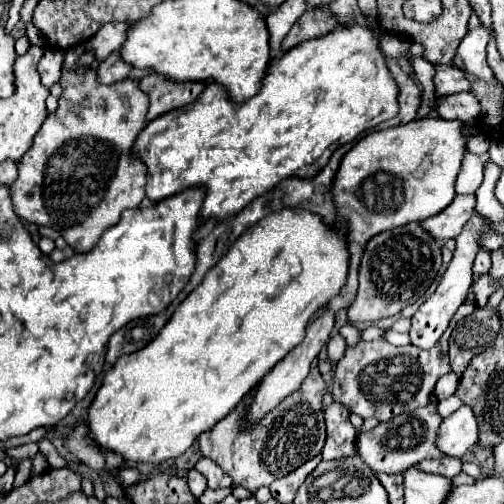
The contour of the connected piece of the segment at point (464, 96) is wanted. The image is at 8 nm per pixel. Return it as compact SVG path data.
M461 92L461 94L453 94L453 96L443 96L439 102L439 114L445 120L469 120L469 118L477 118L481 112L481 102L477 102L477 96L471 92Z

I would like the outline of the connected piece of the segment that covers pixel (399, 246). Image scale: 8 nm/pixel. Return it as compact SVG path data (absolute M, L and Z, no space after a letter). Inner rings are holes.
M409 222L407 226L399 226L387 232L381 232L377 236L373 236L363 250L361 256L361 264L359 264L359 292L357 298L353 300L353 304L347 310L349 322L357 324L357 322L375 322L379 318L387 318L393 314L399 314L407 304L413 304L415 300L419 300L425 290L431 286L431 282L437 276L437 270L441 268L441 246L437 244L437 240L421 228L419 222Z

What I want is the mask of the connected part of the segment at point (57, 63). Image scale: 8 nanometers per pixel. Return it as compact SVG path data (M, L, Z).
M45 48L45 54L41 56L41 62L37 66L41 82L49 88L55 82L59 82L59 74L61 74L61 64L63 64L63 54L57 50L49 50Z

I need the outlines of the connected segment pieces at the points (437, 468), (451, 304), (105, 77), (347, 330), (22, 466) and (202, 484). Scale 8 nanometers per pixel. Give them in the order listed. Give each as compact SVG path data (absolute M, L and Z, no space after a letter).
M441 456L437 460L425 460L425 462L417 464L417 468L425 470L425 472L431 472L431 474L441 474L441 476L453 478L461 470L461 460L459 458Z
M473 216L473 218L465 224L463 232L457 236L457 248L455 248L455 252L453 252L453 260L449 262L449 268L447 268L447 272L445 272L441 284L437 286L437 290L433 292L433 296L431 296L429 300L425 300L425 302L419 306L419 310L415 312L415 316L411 318L411 332L409 332L411 344L415 344L415 346L419 346L419 348L425 348L425 350L431 348L431 346L441 338L441 334L447 330L447 326L449 326L453 314L457 312L457 308L465 302L467 292L469 292L469 288L471 288L471 284L473 284L471 266L473 266L475 254L481 250L481 246L479 246L479 234L483 232L483 224L485 224L485 222L487 222L487 218L483 218L483 216Z
M111 52L97 68L97 74L99 74L99 80L103 84L113 84L113 82L119 82L123 78L129 76L129 66L125 62L121 62L121 56L115 52Z
M345 324L339 332L347 340L349 346L357 346L361 342L361 330L357 326L353 326L353 324Z
M27 458L21 460L16 470L15 481L13 487L19 487L24 484L29 478L32 468L32 460Z
M195 468L189 470L189 474L187 474L187 484L189 484L189 490L191 490L193 494L197 494L197 496L201 496L205 489L207 489L206 478L202 474L199 474Z

